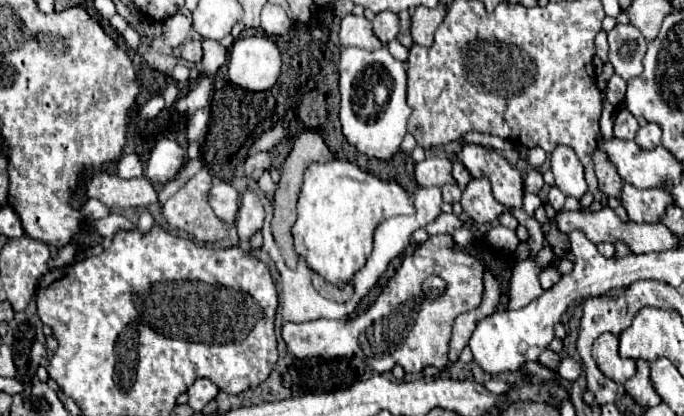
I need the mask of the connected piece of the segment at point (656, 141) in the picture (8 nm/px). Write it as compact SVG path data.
M645 124L635 136L635 144L643 150L653 150L661 146L661 128L657 124Z

